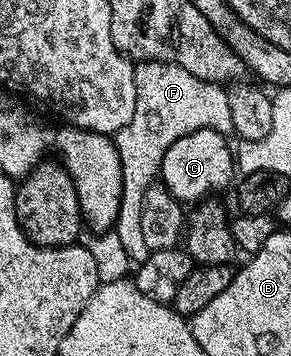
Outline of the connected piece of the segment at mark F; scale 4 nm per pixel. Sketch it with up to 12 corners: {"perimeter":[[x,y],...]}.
{"perimeter":[[165,61],[135,66],[138,115],[122,130],[144,187],[199,130],[231,138],[223,84]]}

